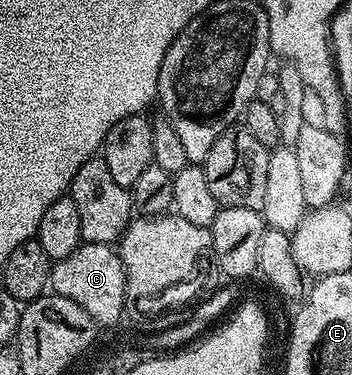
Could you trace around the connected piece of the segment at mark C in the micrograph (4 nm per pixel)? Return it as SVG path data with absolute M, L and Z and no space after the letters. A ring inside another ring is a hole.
M86 244L66 258L51 265L50 288L53 293L65 296L82 306L90 318L101 326L112 326L125 315L126 270L120 261L119 251L110 244Z

